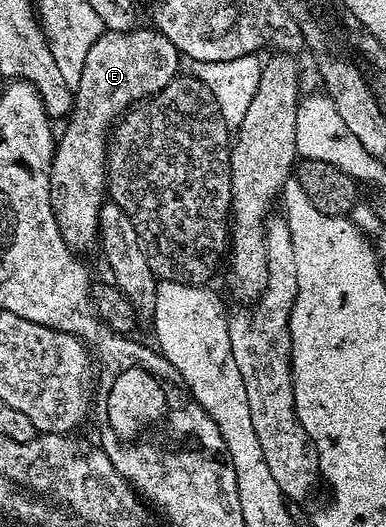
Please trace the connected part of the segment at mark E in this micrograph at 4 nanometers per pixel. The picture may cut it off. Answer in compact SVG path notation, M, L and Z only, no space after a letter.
M137 26L132 29L131 32L113 32L111 30L105 31L104 35L97 38L94 42L94 46L90 46L90 54L86 54L86 67L82 70L81 81L78 82L78 86L74 90L74 107L67 117L66 123L68 125L64 128L64 133L59 133L56 140L56 151L52 154L52 209L56 215L56 221L60 227L60 233L62 238L66 242L66 246L70 246L73 252L77 254L85 254L97 247L100 239L100 207L104 204L104 187L106 186L106 138L111 133L115 123L128 111L134 104L139 104L148 99L149 96L153 96L155 92L161 92L163 88L171 82L175 76L181 71L182 57L174 46L174 42L170 42L170 38L166 38L159 30L153 30L151 27L143 28L143 26Z

